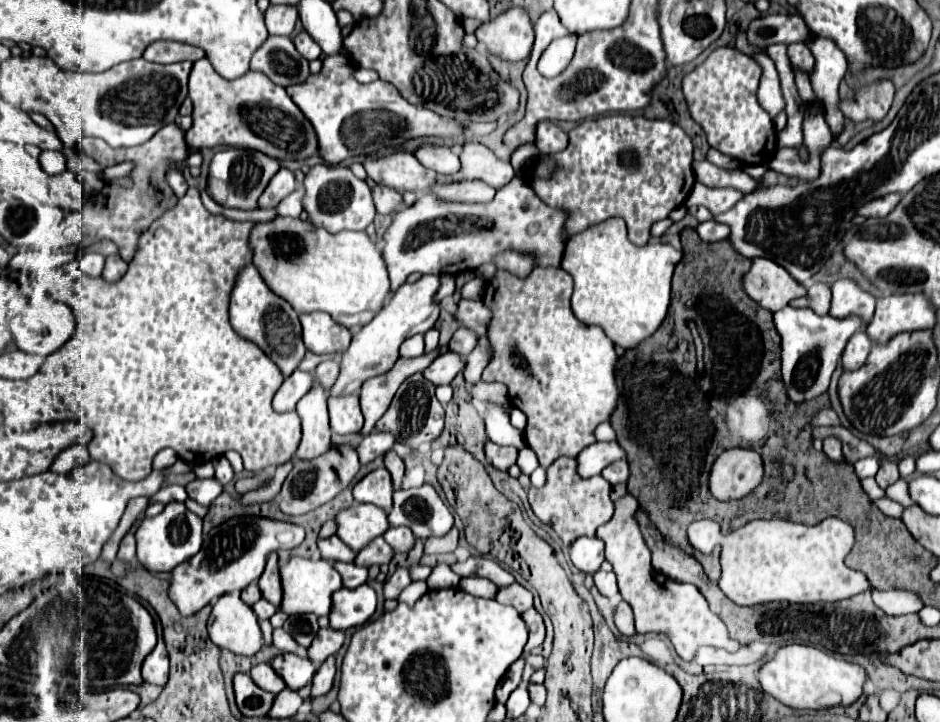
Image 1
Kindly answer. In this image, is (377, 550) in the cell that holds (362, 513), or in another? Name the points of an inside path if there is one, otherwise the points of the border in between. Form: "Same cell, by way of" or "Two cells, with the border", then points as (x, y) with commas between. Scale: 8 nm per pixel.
Two cells, with the border (357, 554), (368, 543), (371, 543), (372, 539), (375, 539), (379, 536), (383, 536)

